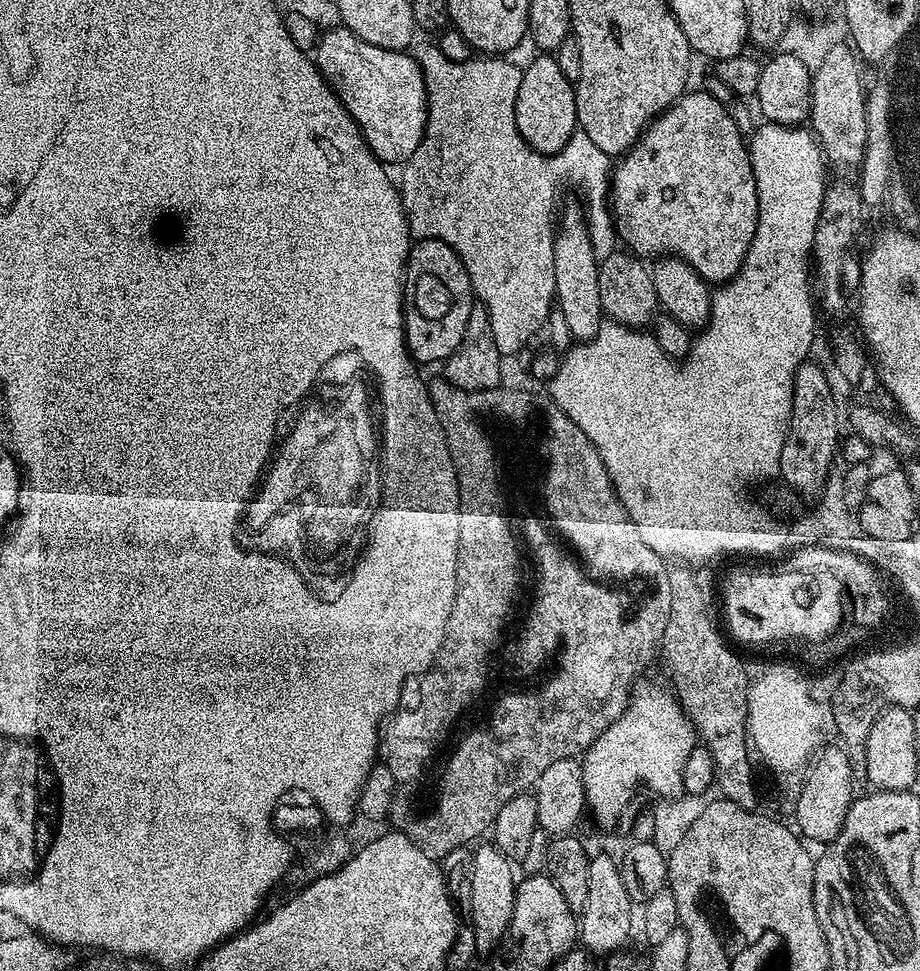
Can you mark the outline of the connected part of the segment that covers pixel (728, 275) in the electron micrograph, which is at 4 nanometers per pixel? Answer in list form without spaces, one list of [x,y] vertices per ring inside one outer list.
[[[703,90],[685,91],[684,95],[676,101],[675,104],[657,116],[655,121],[648,125],[637,140],[634,147],[628,149],[623,156],[615,161],[612,169],[612,179],[610,181],[610,203],[612,206],[612,214],[614,217],[614,227],[618,233],[619,239],[624,240],[629,249],[635,255],[641,258],[664,258],[672,257],[684,260],[692,267],[703,280],[711,282],[713,285],[719,286],[732,279],[740,268],[744,265],[744,255],[748,253],[750,242],[756,233],[758,226],[758,218],[760,217],[760,191],[756,188],[756,179],[754,178],[754,170],[750,162],[750,154],[748,153],[748,145],[746,136],[740,133],[740,128],[736,125],[734,117],[728,113],[729,109],[722,102],[718,102],[710,93]]]

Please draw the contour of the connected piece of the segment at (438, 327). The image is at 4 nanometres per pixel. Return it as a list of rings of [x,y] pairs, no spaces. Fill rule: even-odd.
[[[416,240],[408,249],[408,264],[404,267],[404,337],[408,353],[417,365],[436,364],[448,359],[462,342],[466,318],[474,303],[472,283],[466,266],[458,254],[441,240]]]

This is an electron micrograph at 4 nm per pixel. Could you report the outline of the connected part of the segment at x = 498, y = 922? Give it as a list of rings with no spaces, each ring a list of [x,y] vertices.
[[[481,843],[473,851],[474,870],[470,878],[470,906],[472,911],[472,936],[476,939],[476,948],[480,952],[492,952],[496,947],[501,947],[502,941],[508,935],[510,918],[514,914],[516,901],[516,885],[518,876],[512,873],[513,861],[500,853],[495,843]]]

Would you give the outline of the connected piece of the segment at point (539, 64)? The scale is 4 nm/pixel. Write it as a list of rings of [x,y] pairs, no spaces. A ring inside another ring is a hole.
[[[536,55],[540,56],[534,57],[522,68],[522,86],[518,86],[518,98],[514,102],[514,122],[518,134],[522,134],[532,151],[552,156],[555,152],[565,151],[572,131],[577,131],[576,89],[573,80],[562,74],[555,55]]]

